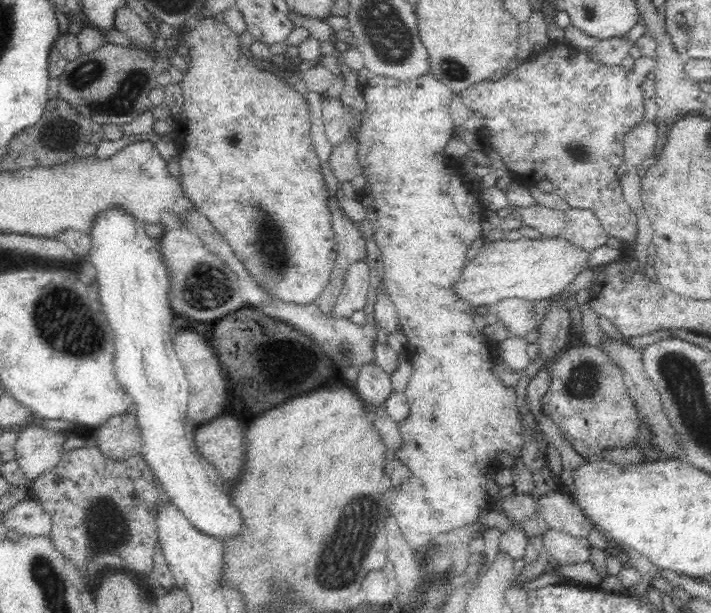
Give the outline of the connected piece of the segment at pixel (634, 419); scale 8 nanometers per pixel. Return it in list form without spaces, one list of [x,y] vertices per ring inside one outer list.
[[[586,344],[560,352],[546,368],[551,380],[543,396],[543,413],[560,428],[564,438],[584,458],[598,459],[604,449],[632,446],[640,419],[623,381],[620,367],[599,347]]]

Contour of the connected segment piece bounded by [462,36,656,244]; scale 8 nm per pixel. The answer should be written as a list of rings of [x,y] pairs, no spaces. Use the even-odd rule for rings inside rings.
[[[564,36],[552,41],[538,54],[514,64],[503,72],[498,82],[479,82],[462,91],[466,111],[480,113],[484,117],[482,141],[488,149],[500,154],[509,170],[509,176],[538,176],[552,183],[553,191],[572,209],[592,210],[609,236],[620,242],[634,244],[637,216],[628,206],[616,177],[616,169],[623,161],[623,142],[627,132],[644,121],[645,96],[642,83],[656,66],[656,61],[637,56],[630,71],[620,64],[610,66],[594,62],[587,56],[587,49],[576,48]]]

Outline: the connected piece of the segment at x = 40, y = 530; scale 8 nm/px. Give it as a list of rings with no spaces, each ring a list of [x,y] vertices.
[[[19,495],[11,507],[5,508],[4,525],[20,534],[48,536],[51,518],[36,499]]]

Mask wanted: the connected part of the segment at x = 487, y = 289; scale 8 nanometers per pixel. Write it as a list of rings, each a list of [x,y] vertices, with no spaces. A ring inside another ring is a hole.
[[[505,236],[499,241],[480,238],[477,255],[464,266],[459,280],[453,285],[454,293],[472,308],[488,306],[491,310],[505,298],[520,298],[536,302],[553,298],[568,289],[581,272],[590,269],[586,250],[572,246],[563,236],[511,240]]]

